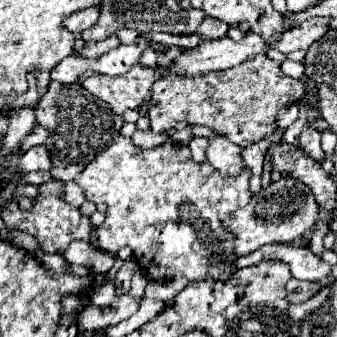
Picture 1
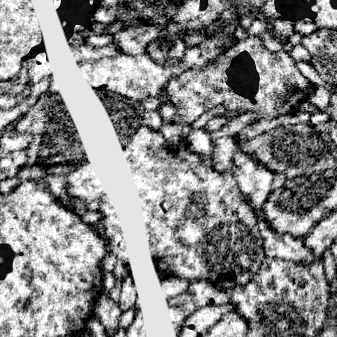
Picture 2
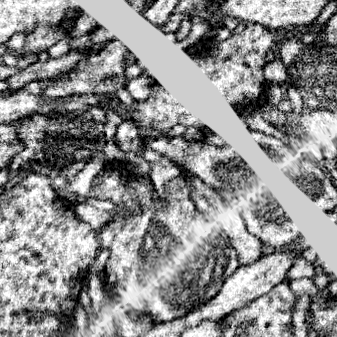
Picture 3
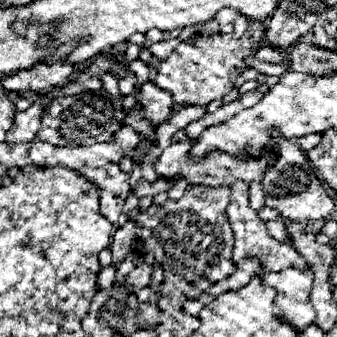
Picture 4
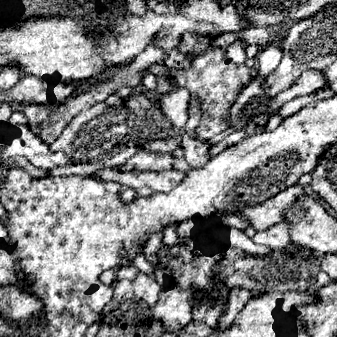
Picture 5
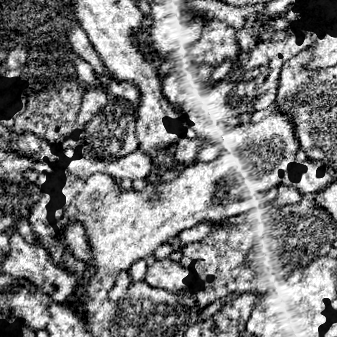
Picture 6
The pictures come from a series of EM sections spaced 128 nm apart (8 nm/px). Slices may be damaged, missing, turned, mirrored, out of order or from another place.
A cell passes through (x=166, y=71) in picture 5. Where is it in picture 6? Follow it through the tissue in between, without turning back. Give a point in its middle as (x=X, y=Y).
(x=218, y=44)

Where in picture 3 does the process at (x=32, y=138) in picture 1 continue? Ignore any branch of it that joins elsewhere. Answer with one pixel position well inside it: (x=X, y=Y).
(x=1, y=134)

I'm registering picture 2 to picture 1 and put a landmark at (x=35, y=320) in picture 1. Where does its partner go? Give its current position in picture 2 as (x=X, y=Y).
(x=32, y=321)

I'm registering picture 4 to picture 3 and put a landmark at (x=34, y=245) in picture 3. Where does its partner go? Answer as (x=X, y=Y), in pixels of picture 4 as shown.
(x=46, y=230)

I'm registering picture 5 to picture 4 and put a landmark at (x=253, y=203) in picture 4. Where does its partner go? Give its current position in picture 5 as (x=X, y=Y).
(x=256, y=232)

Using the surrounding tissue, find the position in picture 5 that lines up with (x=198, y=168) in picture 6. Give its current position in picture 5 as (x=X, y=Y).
(x=192, y=177)

